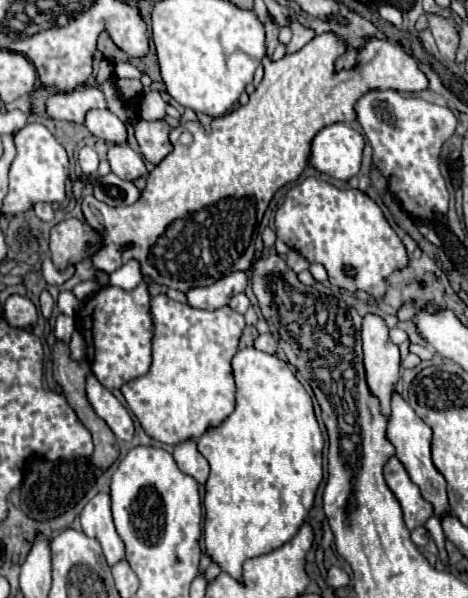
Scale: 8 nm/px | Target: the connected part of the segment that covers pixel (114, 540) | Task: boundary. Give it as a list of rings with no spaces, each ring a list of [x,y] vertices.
[[[104,492],[96,494],[80,512],[80,522],[82,522],[84,534],[90,538],[96,538],[102,544],[102,552],[108,566],[114,566],[124,558],[124,546],[112,522],[108,494]]]

